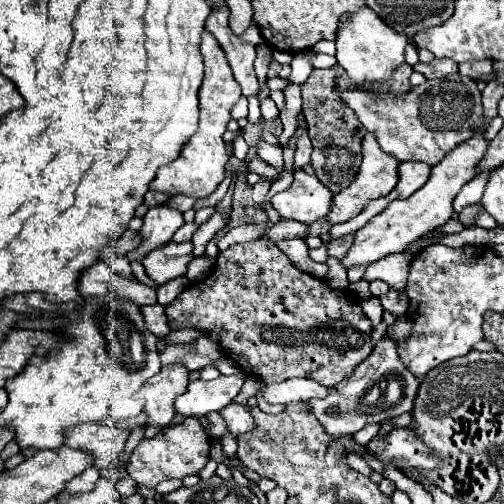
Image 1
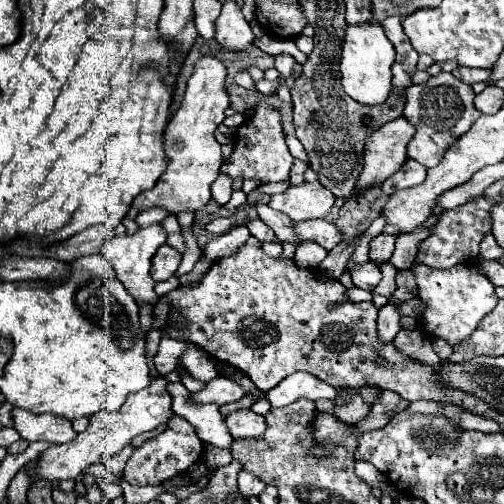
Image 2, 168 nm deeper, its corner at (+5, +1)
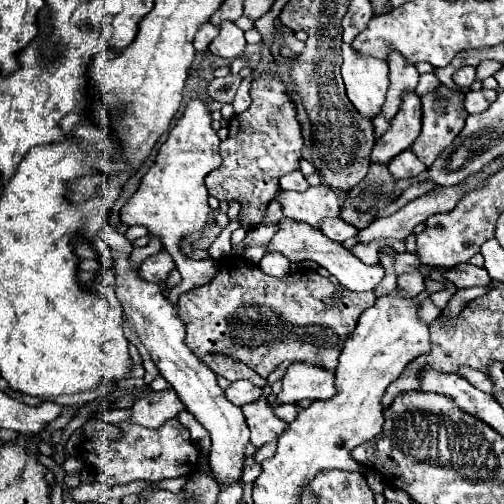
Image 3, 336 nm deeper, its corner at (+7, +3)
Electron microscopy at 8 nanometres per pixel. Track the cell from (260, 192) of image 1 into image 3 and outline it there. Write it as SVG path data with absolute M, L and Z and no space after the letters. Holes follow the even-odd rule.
M283 218L279 222L279 230L275 232L275 236L271 238L267 252L279 252L283 254L289 262L303 262L303 260L313 260L319 266L327 268L329 274L333 274L341 286L361 292L361 290L375 290L375 286L383 280L383 268L381 266L367 266L363 264L359 258L355 258L347 248L343 248L341 244L325 238L317 228L311 228L309 224L301 224L297 220L291 218Z

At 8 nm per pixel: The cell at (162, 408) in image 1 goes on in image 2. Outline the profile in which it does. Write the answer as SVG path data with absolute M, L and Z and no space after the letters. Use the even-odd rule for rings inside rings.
M163 376L151 378L149 388L129 394L119 412L93 414L87 430L81 432L77 436L77 440L67 442L67 444L55 444L55 446L43 450L35 462L35 468L29 472L31 484L37 484L39 480L45 480L49 484L59 484L63 480L75 480L91 464L101 462L103 458L109 458L109 456L115 456L117 452L121 452L135 436L139 436L143 432L151 432L157 426L165 424L173 416L171 394L167 392L167 384L169 382Z

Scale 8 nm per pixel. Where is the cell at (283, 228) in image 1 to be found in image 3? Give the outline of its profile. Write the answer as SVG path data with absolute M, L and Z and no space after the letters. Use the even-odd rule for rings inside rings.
M329 218L329 220L323 220L321 222L321 230L323 234L329 238L329 240L335 240L335 242L343 242L347 238L353 238L357 236L357 228L353 228L351 224L347 224L345 220L341 218Z

